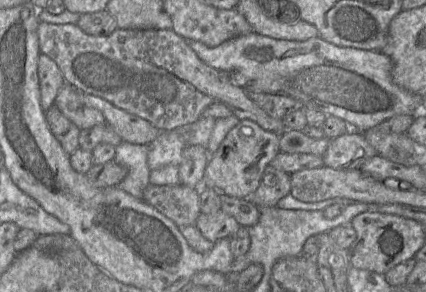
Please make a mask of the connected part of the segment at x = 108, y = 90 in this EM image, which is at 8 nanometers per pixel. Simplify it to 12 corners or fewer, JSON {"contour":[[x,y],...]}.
{"contour":[[39,22],[66,83],[160,131],[213,103],[277,134],[172,29]]}

